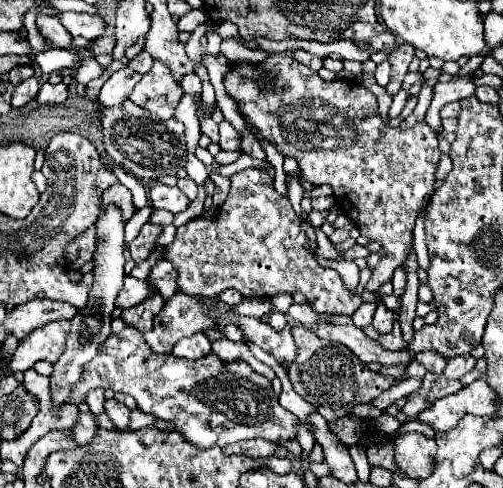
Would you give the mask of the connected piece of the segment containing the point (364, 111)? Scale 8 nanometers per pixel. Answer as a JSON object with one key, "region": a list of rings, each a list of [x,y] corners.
{"region":[[[270,54],[266,60],[258,64],[262,74],[270,72],[270,82],[262,88],[256,80],[244,78],[236,70],[230,70],[224,76],[226,94],[238,102],[240,114],[258,128],[258,132],[272,142],[272,146],[282,154],[290,156],[298,162],[304,180],[312,180],[314,184],[330,184],[334,190],[334,198],[342,200],[344,212],[358,226],[362,236],[376,240],[386,250],[386,256],[372,270],[372,278],[368,282],[368,290],[376,292],[384,282],[392,280],[392,274],[398,266],[402,266],[412,250],[412,232],[418,214],[426,208],[430,196],[434,194],[436,170],[440,160],[436,132],[426,124],[418,122],[412,128],[392,128],[378,114],[376,96],[366,90],[356,80],[334,80],[324,82],[316,72],[308,66],[292,60],[288,54]]]}

